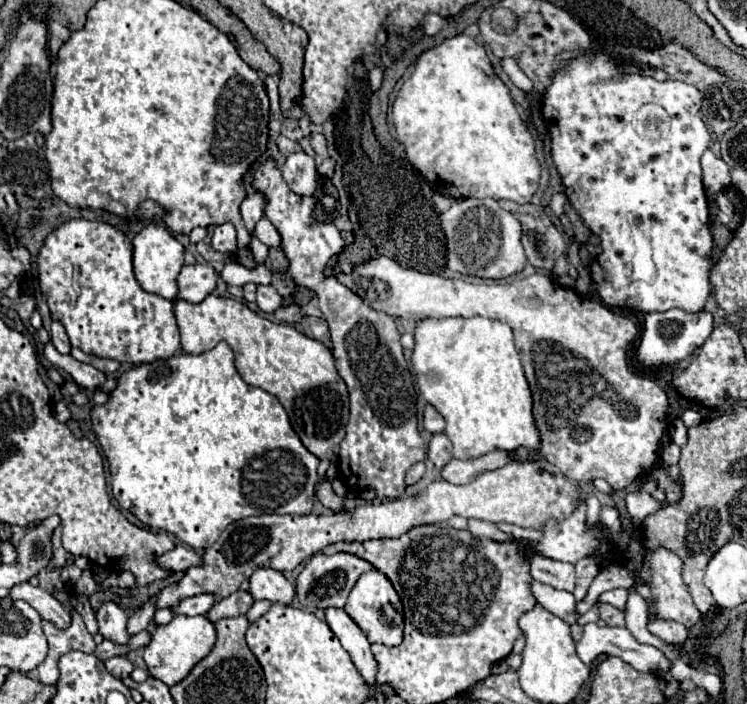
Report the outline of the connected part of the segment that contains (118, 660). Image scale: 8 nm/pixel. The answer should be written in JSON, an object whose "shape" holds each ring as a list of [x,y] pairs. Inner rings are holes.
{"shape":[[[110,657],[104,661],[106,669],[114,675],[114,677],[128,677],[132,671],[134,671],[134,665],[128,657]]]}

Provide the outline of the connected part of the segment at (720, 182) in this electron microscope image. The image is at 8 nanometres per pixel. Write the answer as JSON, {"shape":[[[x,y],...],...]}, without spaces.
{"shape":[[[706,149],[702,155],[702,173],[704,173],[704,187],[712,199],[724,187],[730,185],[730,167],[720,157],[716,157],[710,149]]]}

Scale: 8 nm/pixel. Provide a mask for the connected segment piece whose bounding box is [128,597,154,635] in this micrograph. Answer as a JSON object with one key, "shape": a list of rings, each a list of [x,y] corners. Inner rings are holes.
{"shape":[[[154,597],[148,603],[144,603],[134,615],[128,617],[128,635],[136,635],[142,629],[146,629],[152,617],[154,617]]]}

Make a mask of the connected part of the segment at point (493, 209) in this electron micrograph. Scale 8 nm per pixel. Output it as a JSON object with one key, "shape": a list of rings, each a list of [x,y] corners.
{"shape":[[[456,199],[454,205],[440,215],[446,235],[448,269],[462,275],[476,275],[482,279],[504,279],[520,273],[526,265],[522,249],[520,221],[504,211],[494,199]]]}

